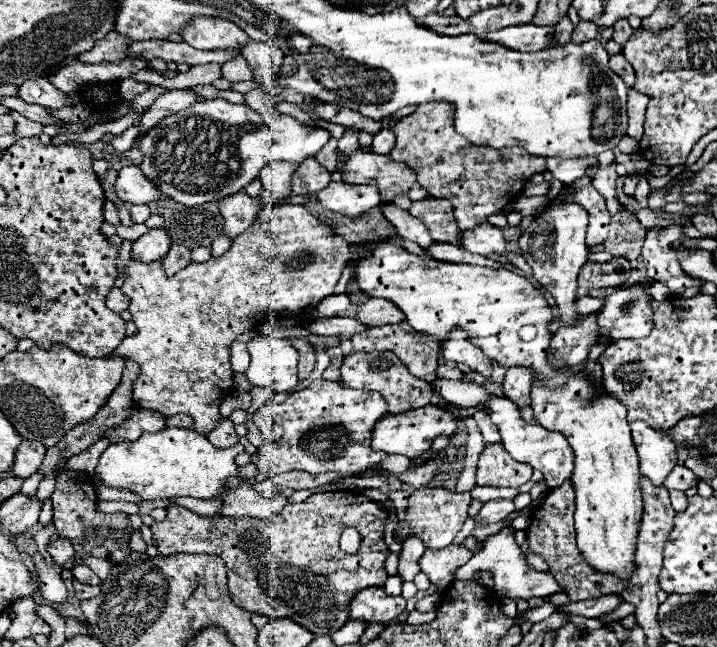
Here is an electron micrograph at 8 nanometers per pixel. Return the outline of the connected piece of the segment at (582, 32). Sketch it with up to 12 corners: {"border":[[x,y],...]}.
{"border":[[580,20],[574,26],[572,40],[596,38],[598,26],[590,20]]}

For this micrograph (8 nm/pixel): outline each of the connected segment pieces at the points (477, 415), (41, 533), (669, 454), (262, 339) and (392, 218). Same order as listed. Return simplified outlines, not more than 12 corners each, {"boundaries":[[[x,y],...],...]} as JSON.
{"boundaries":[[[486,410],[474,412],[486,444],[500,442],[498,428],[494,428]],[[54,524],[40,528],[34,536],[46,562],[54,562],[46,548],[54,536]],[[630,424],[640,472],[662,486],[678,464],[662,430]],[[260,334],[248,342],[252,386],[296,388],[298,352]],[[382,204],[388,222],[405,240],[428,248],[426,226],[396,204]]]}

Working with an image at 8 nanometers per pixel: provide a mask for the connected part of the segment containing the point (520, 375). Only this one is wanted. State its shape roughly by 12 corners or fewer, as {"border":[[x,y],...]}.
{"border":[[510,368],[502,390],[512,402],[530,402],[530,372]]}

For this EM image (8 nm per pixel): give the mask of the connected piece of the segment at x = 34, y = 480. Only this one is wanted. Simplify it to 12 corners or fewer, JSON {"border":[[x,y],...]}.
{"border":[[42,474],[24,480],[20,494],[34,496]]}

